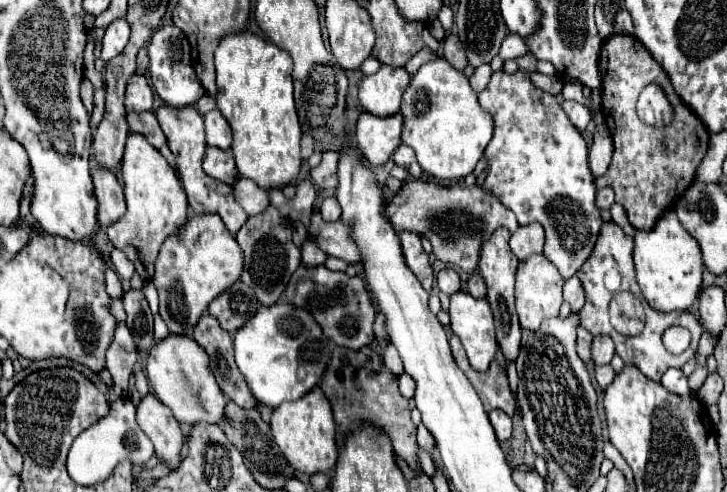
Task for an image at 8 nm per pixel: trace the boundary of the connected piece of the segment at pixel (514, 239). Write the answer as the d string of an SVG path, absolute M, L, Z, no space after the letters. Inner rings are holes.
M533 223L533 225L525 225L519 227L513 235L511 235L511 251L523 261L531 255L541 255L543 253L543 245L545 245L545 233L541 229L541 225Z

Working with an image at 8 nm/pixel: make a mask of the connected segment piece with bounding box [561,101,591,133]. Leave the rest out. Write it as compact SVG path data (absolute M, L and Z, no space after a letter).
M563 101L561 107L567 113L567 117L571 119L571 123L583 133L585 127L587 127L587 123L591 121L591 111L585 105L577 103L577 101Z

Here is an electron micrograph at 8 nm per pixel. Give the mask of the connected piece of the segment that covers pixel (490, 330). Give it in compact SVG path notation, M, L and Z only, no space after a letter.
M457 291L455 295L451 295L451 309L449 309L449 317L451 317L451 329L453 333L461 339L467 359L471 363L471 367L475 371L487 371L491 361L495 359L497 351L499 351L499 343L495 339L495 323L493 323L493 313L489 309L487 299L473 299L469 293L465 291Z

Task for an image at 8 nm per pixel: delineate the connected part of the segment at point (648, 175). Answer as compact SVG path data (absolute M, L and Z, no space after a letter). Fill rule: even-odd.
M613 35L605 39L599 55L599 73L603 85L601 111L611 131L615 151L607 173L595 179L595 185L611 185L615 189L615 203L625 207L631 225L651 229L657 217L675 207L681 193L693 183L695 169L709 145L709 131L695 111L675 93L661 65L653 61L649 51L633 35ZM647 83L659 83L667 91L671 103L677 107L675 121L669 129L653 129L643 125L635 113L637 97Z

